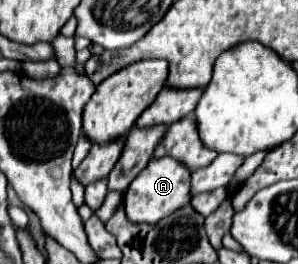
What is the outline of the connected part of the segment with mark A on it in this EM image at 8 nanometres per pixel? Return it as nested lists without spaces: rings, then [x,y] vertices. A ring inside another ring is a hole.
[[[170,156],[150,160],[148,166],[132,180],[124,194],[124,212],[132,224],[156,224],[174,210],[190,202],[190,172],[184,164]]]

